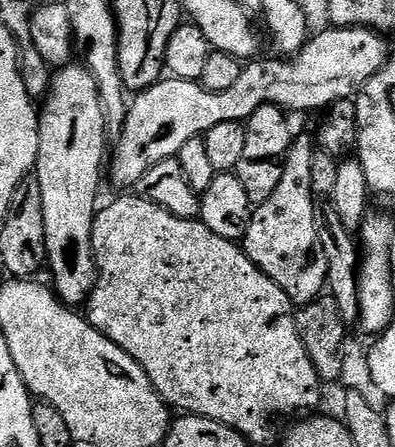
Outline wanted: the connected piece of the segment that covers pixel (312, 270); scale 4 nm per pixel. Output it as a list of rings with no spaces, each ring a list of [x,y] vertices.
[[[299,133],[294,143],[290,145],[290,151],[286,153],[286,167],[284,177],[280,179],[280,185],[276,187],[276,192],[272,192],[272,196],[268,196],[268,200],[264,200],[264,204],[253,207],[246,234],[240,240],[240,245],[252,260],[252,264],[256,264],[276,284],[280,284],[282,291],[298,308],[323,297],[327,289],[328,260],[320,244],[316,199],[312,192],[312,160],[315,153],[316,146],[311,135],[309,138],[308,135]]]

